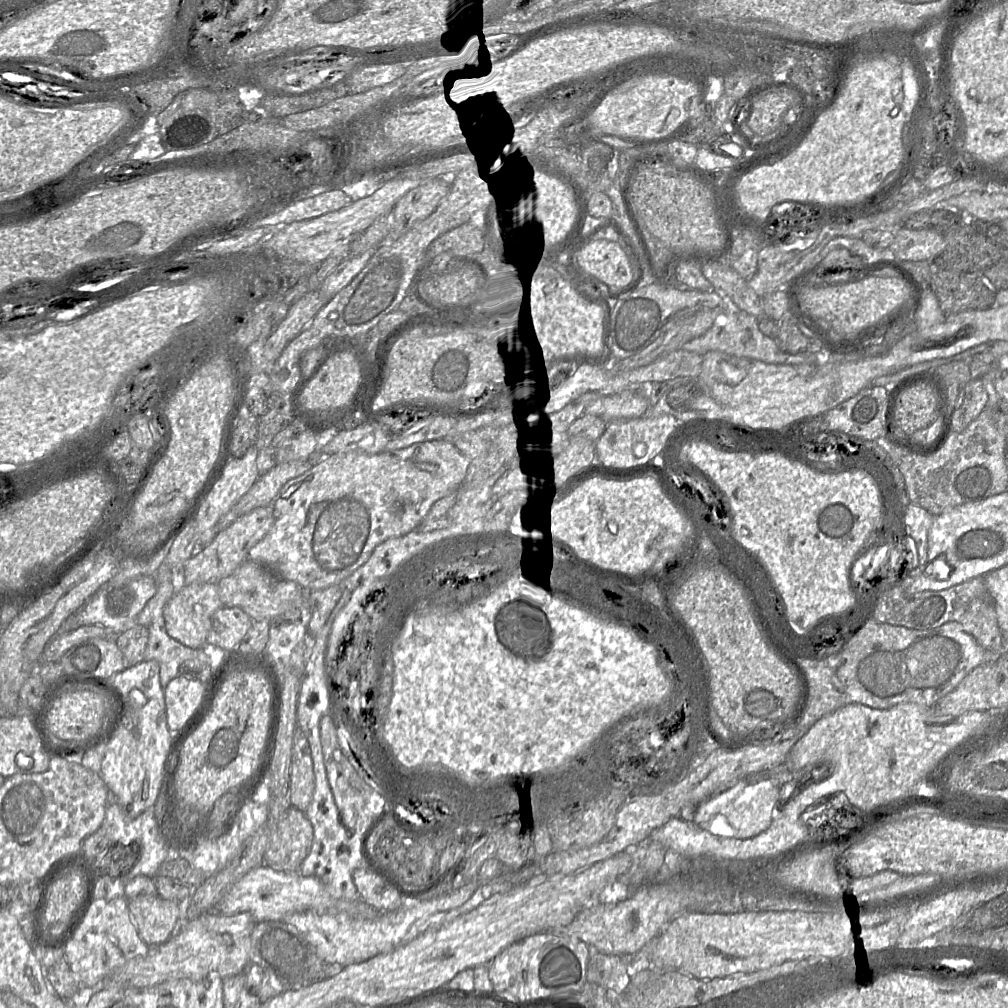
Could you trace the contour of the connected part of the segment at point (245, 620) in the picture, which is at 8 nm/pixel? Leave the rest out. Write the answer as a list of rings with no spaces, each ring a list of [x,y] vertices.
[[[224,605],[211,618],[207,643],[233,654],[252,623],[253,619],[241,608]]]

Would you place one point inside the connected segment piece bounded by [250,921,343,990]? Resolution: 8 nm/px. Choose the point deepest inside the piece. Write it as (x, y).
(276, 946)

